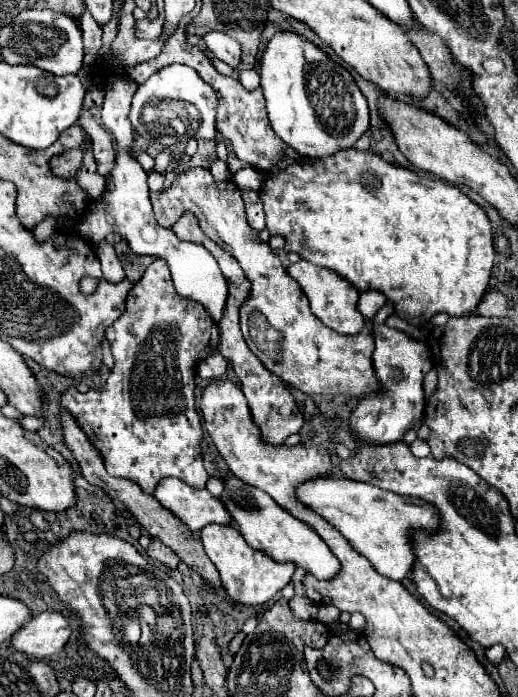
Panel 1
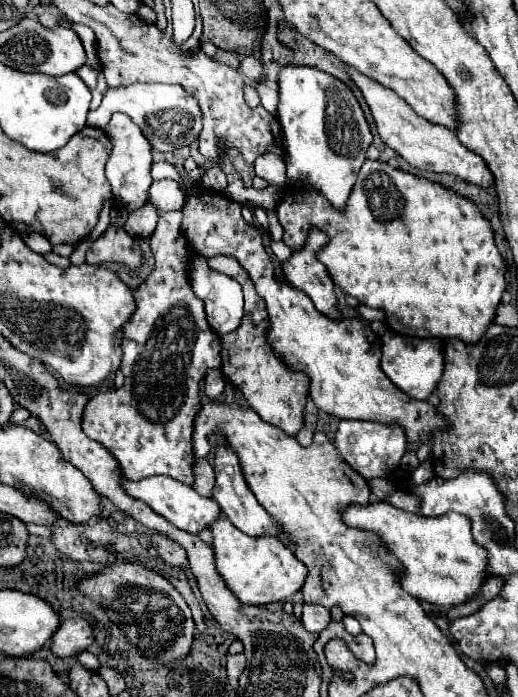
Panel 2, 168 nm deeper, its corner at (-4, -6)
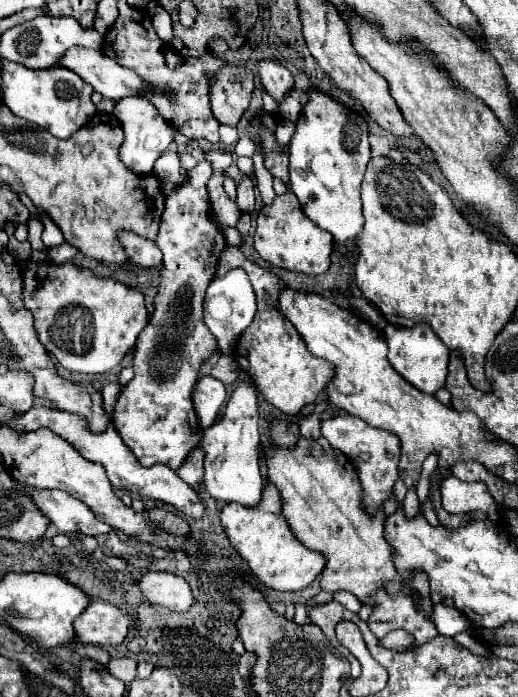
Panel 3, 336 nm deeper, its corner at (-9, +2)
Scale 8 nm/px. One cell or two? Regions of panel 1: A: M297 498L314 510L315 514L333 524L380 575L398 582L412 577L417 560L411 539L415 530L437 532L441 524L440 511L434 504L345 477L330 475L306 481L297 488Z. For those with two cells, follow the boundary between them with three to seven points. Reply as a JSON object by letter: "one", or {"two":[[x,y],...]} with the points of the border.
{"A":"one"}

